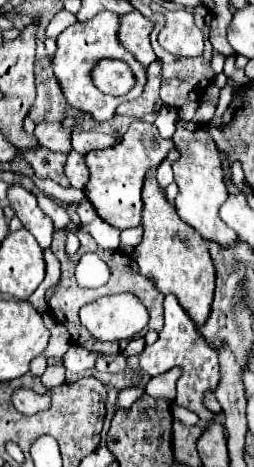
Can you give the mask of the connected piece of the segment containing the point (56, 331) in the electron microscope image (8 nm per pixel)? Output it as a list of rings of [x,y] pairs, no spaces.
[[[50,311],[44,313],[44,323],[50,331],[50,343],[44,351],[46,357],[64,357],[64,353],[68,351],[68,347],[72,345],[72,339],[70,339],[70,333],[66,331],[66,327],[62,323],[58,323],[54,319],[54,315],[50,315]]]

